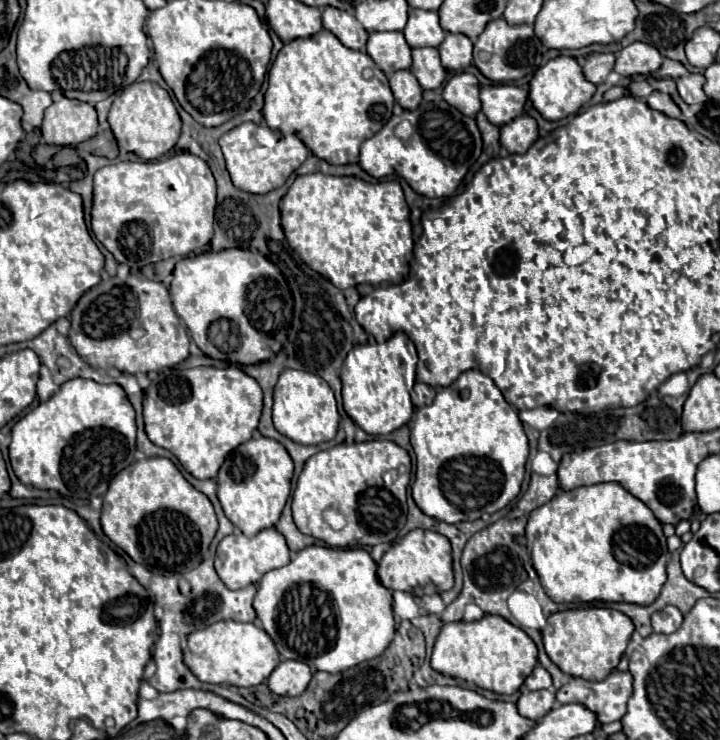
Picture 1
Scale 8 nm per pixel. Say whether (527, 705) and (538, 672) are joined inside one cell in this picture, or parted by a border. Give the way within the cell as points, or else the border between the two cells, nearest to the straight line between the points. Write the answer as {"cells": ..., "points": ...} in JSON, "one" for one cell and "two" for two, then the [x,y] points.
{"cells":"two","points":[[523,688],[528,689],[529,691],[543,689],[553,690]]}

